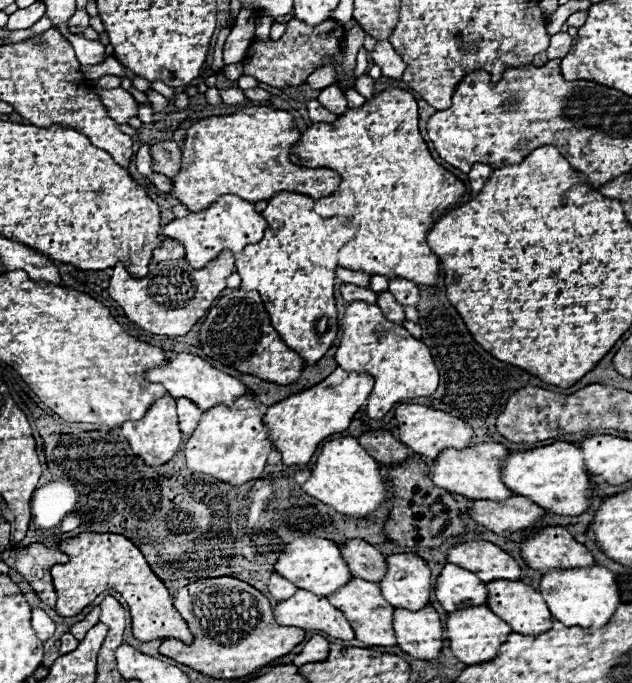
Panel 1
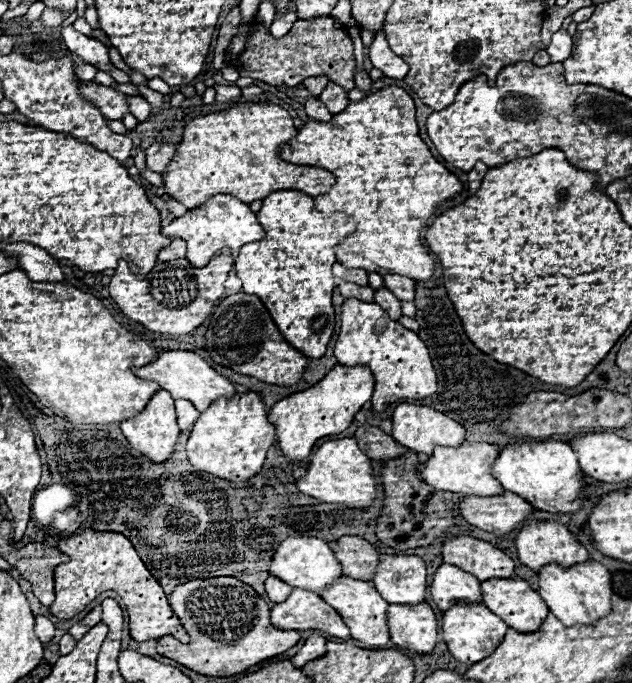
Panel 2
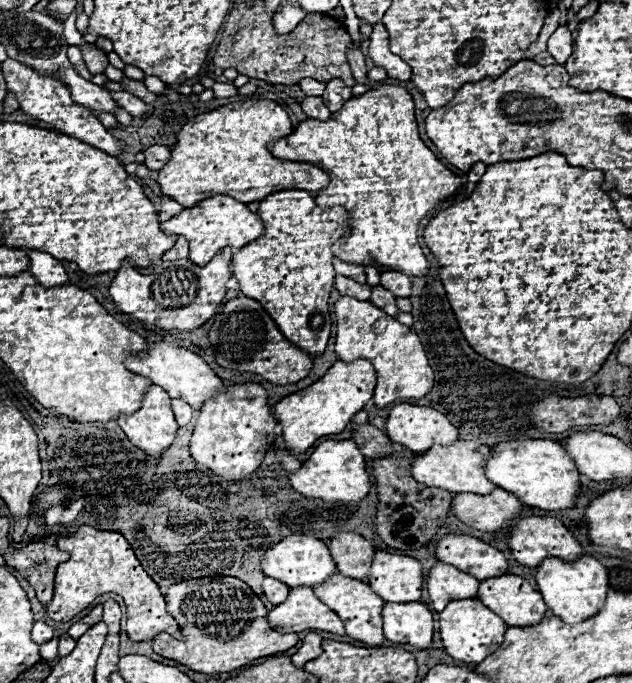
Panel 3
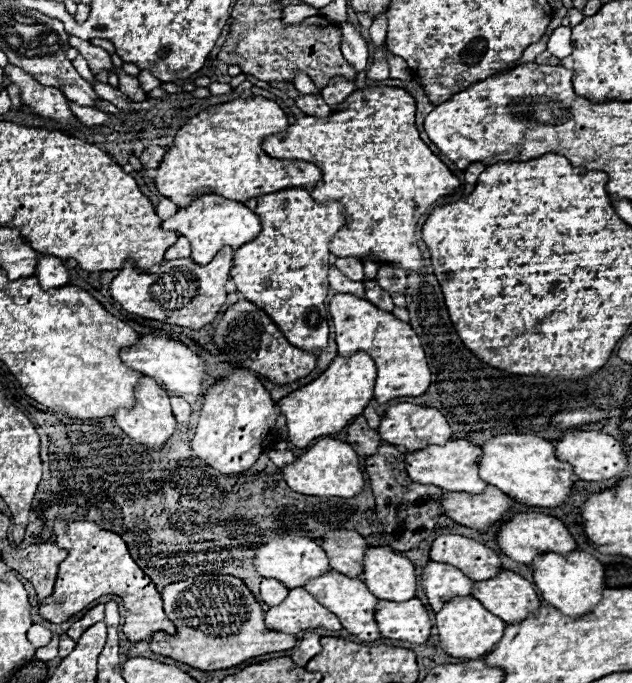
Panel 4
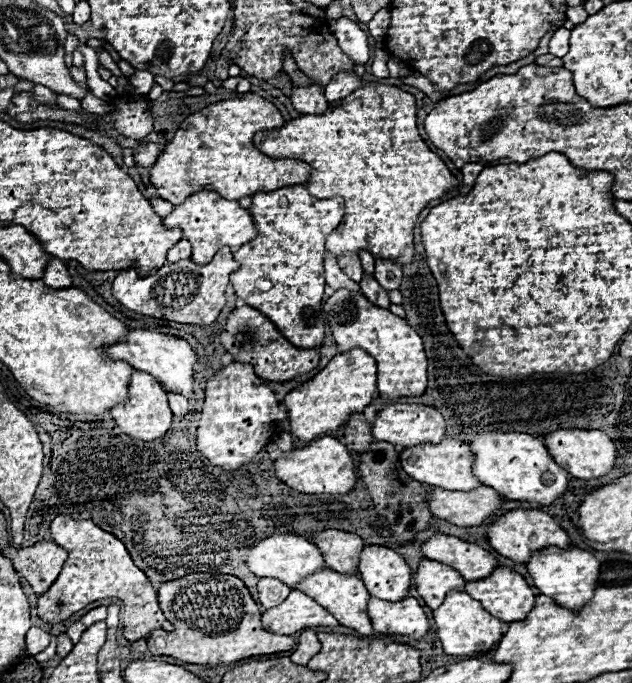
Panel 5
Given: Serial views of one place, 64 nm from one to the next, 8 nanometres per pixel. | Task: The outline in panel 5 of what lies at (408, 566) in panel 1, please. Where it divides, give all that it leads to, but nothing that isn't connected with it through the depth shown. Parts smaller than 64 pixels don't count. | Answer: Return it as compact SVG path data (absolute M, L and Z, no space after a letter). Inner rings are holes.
M364 546L356 574L372 596L390 602L408 596L412 586L410 568L404 558L384 546Z

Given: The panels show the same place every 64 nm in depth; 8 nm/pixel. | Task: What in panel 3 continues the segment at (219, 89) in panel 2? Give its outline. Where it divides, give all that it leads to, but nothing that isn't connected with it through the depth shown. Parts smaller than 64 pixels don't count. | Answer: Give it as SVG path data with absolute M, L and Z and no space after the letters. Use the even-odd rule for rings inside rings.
M216 82L216 84L212 86L212 90L214 90L214 96L216 96L216 98L228 98L228 96L238 94L238 88L236 88L236 86L222 82Z

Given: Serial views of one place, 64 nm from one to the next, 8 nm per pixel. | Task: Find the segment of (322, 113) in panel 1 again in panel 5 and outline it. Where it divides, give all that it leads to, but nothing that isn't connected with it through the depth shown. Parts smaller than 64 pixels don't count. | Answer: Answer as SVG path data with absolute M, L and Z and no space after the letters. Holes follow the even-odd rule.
M308 78L308 80L310 80L308 88L300 88L292 82L290 100L292 100L294 108L302 114L322 114L328 108L328 100L322 96L324 86L312 82L312 78Z

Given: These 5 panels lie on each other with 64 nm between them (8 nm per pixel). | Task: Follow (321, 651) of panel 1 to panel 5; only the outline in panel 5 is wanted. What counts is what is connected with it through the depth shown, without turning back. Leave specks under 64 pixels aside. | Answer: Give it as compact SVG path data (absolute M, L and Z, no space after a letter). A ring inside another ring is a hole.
M306 630L306 632L300 634L298 646L296 646L296 650L292 652L290 658L292 658L294 664L306 666L308 660L310 660L314 654L318 654L318 652L320 652L320 642L318 642L318 638L316 638L316 632Z

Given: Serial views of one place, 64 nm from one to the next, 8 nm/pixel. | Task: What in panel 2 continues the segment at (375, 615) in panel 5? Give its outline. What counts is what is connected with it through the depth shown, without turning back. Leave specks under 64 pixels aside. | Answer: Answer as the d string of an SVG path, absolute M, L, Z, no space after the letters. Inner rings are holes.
M426 602L416 606L390 604L388 632L390 632L390 640L406 650L414 650L422 654L432 652L438 636L434 610Z

